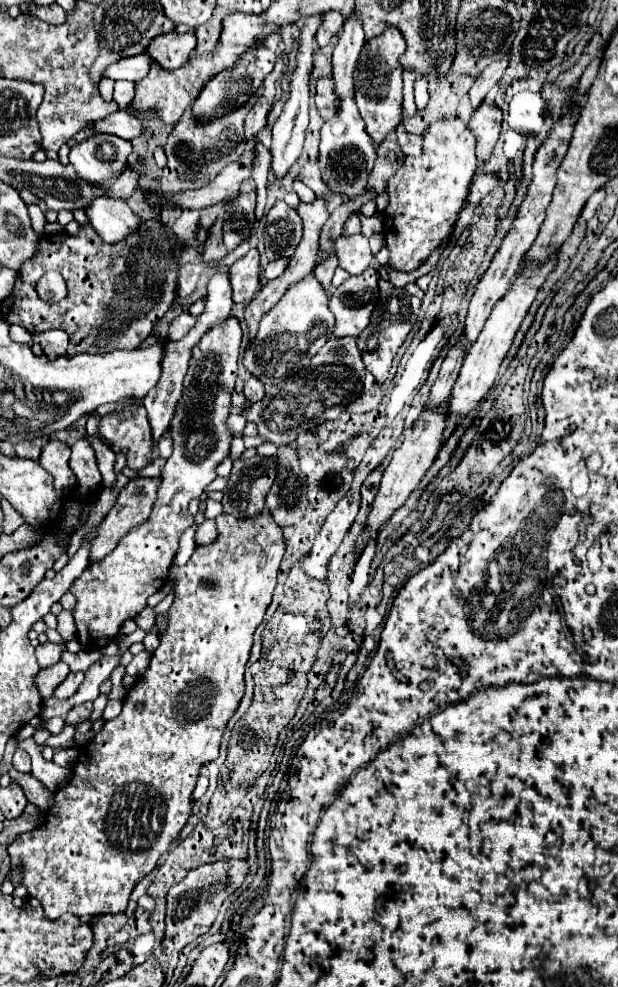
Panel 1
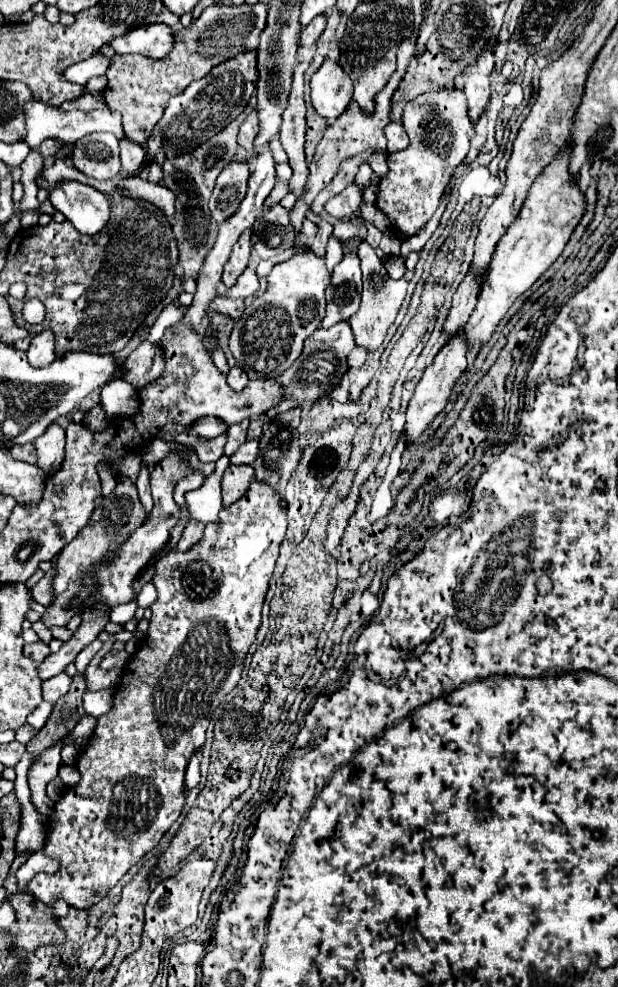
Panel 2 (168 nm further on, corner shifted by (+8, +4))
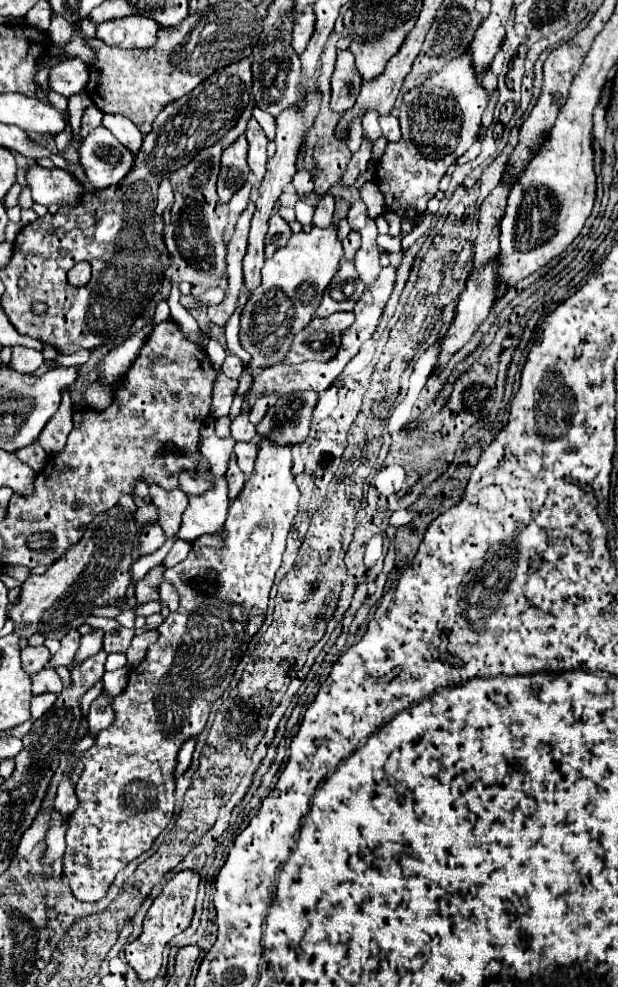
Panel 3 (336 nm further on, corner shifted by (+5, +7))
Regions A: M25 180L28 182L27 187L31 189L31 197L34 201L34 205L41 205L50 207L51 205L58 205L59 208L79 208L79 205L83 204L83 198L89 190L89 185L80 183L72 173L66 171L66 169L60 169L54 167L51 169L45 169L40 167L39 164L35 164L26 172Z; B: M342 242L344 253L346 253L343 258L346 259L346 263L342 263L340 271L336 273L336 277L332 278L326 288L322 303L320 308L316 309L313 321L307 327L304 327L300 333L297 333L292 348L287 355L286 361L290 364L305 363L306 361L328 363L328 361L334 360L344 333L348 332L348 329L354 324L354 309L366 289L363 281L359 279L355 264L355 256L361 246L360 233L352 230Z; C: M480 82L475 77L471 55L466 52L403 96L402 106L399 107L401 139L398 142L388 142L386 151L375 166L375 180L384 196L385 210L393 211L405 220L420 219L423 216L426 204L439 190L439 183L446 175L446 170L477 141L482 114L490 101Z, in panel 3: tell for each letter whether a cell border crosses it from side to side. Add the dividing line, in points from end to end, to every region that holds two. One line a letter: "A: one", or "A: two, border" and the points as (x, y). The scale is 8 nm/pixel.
A: one
B: two, border (352, 312), (337, 311), (325, 317), (315, 318)
C: one

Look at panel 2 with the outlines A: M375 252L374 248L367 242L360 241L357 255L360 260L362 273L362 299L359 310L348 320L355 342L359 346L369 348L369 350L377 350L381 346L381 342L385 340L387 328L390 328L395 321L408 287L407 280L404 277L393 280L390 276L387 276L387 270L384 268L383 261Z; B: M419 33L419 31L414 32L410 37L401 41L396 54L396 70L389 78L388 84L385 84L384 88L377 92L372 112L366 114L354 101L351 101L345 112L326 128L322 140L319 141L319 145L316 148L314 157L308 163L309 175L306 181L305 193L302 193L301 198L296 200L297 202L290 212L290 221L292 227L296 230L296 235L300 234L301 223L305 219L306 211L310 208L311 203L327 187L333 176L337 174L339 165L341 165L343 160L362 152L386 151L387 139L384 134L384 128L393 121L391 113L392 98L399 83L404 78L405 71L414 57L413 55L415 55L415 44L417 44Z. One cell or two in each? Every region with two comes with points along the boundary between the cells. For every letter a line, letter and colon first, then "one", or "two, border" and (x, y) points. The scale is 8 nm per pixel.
A: one
B: one

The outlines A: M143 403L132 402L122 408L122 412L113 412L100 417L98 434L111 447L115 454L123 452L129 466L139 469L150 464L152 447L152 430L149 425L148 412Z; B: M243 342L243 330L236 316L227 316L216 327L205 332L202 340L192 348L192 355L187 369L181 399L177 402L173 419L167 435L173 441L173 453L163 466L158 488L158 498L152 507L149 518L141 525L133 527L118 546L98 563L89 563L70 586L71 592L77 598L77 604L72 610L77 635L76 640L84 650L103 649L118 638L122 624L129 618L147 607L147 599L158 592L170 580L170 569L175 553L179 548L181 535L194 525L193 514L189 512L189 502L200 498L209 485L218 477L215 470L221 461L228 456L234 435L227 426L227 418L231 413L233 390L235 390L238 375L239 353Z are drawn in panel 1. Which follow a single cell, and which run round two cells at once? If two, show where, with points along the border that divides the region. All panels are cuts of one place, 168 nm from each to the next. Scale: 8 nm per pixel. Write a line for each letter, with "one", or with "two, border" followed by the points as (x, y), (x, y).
A: one
B: one

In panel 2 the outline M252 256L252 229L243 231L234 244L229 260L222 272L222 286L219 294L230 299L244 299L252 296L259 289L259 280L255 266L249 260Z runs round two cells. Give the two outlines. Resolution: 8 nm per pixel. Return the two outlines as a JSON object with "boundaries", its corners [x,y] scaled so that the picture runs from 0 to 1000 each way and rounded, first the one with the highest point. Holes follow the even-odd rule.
{"boundaries":[[[[408,232],[393,234],[392,239],[385,241],[383,246],[379,247],[374,253],[371,263],[364,266],[362,275],[359,276],[361,292],[377,291],[383,287],[387,280],[406,267],[403,255],[408,259]]],[[[403,267],[383,283],[383,287],[374,292],[361,292],[354,298],[361,301],[372,303],[395,303],[408,300],[416,293],[419,293],[419,284],[416,277],[413,276],[413,270]]]]}

